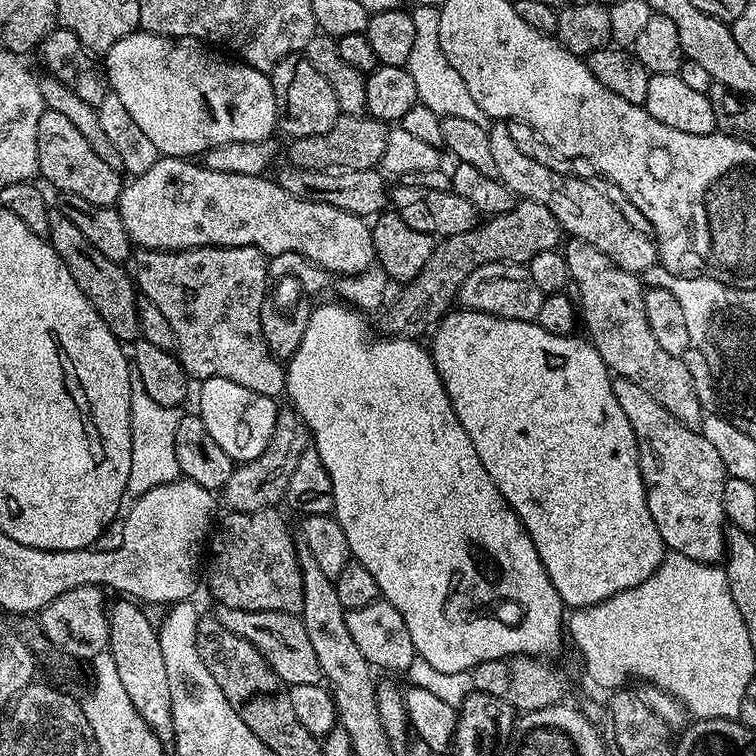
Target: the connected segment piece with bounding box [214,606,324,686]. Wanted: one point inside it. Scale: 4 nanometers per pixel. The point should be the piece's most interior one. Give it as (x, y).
(281, 637)

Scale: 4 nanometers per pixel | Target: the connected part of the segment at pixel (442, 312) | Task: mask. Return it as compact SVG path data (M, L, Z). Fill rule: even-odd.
M520 198L513 208L506 210L506 214L485 219L477 223L475 228L466 230L466 234L443 237L433 247L430 258L426 258L426 266L422 266L417 276L401 287L404 289L400 297L392 305L387 305L388 313L380 324L384 331L381 333L392 338L420 338L423 332L431 333L453 307L462 282L466 282L466 278L474 274L478 266L494 262L527 266L534 254L542 254L542 250L551 248L559 249L562 244L560 236L562 229L558 218L554 218L554 214L550 214L542 202Z

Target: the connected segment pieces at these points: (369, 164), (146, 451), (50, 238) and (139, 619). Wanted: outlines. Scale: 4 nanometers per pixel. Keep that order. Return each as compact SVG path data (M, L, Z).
M365 114L362 116L341 115L340 120L326 134L314 134L310 138L292 140L288 156L291 167L306 170L322 170L323 168L353 168L366 170L376 168L382 154L386 154L386 138L389 125L383 120L374 120Z
M133 374L130 378L130 434L132 453L130 454L130 478L127 495L139 498L151 494L158 486L166 486L180 476L178 454L174 454L174 433L178 430L182 412L180 408L167 408L154 402L142 386L142 378Z
M50 211L50 230L46 239L58 254L58 258L62 258L62 262L66 262L66 270L70 270L74 282L78 282L78 290L82 290L82 294L86 294L90 306L94 306L94 310L98 310L98 318L102 318L102 322L106 322L106 326L110 326L110 330L117 340L135 341L140 336L140 323L136 305L138 289L133 277L129 273L127 276L123 272L125 269L121 265L115 264L110 258L106 258L106 254L94 250L94 246L90 246L90 242L86 242L86 234L82 234L82 230L78 230L78 226L74 226L74 222L70 222L70 218L66 218L64 212Z
M131 598L117 600L120 601L116 605L113 603L108 613L108 625L110 626L108 652L114 658L114 666L118 669L118 679L122 681L122 686L126 686L126 695L130 697L130 702L134 702L134 710L138 710L138 714L142 714L146 726L150 726L150 730L154 730L154 734L160 739L161 744L171 745L173 739L170 678L166 678L166 661L162 659L162 646L157 625L148 621L147 614L143 612L145 609L137 601Z

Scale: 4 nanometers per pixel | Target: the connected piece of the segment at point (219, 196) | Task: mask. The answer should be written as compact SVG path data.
M160 156L146 174L131 177L120 189L118 211L133 245L150 248L153 252L234 246L257 248L267 257L297 252L329 274L340 272L341 277L357 276L376 264L372 229L365 217L338 210L338 206L294 198L294 194L282 190L282 186L267 175L218 174L218 170L210 170L203 163L182 156Z

